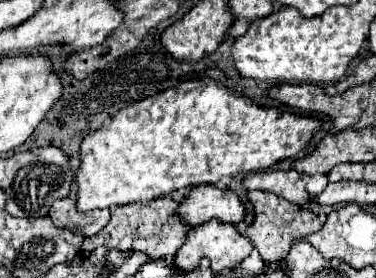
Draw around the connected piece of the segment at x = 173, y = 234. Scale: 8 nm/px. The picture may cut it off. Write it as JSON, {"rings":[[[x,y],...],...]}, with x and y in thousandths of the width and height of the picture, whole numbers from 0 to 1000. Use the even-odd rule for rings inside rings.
{"rings":[[[426,709],[426,716],[394,723],[394,730],[303,745],[293,802],[266,838],[223,860],[218,903],[245,903],[245,896],[277,881],[287,896],[319,896],[319,903],[356,896],[356,903],[378,903],[378,910],[399,917],[404,932],[457,939],[468,903],[500,853],[500,809],[468,766],[473,745],[479,745],[479,723],[463,723],[457,709]]]}

